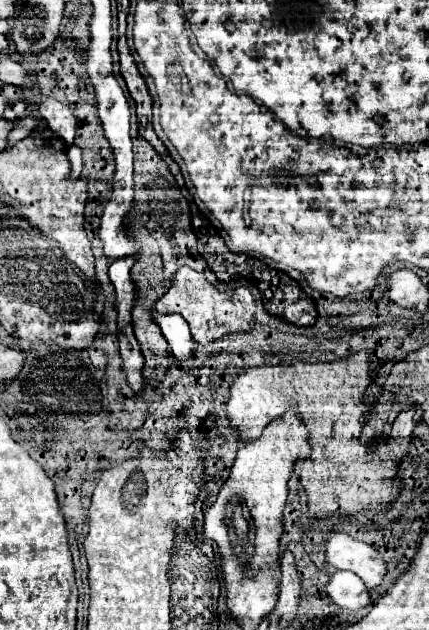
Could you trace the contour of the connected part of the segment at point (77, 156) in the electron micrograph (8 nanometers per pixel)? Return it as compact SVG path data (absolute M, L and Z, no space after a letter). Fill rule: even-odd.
M68 145L68 159L72 163L72 177L82 175L82 149L76 145Z

